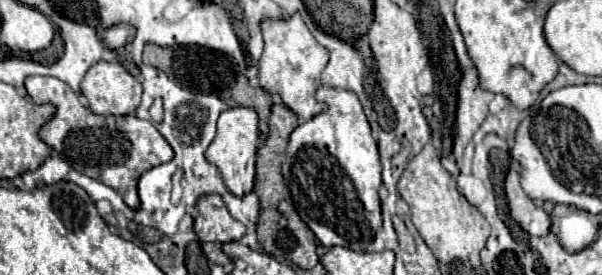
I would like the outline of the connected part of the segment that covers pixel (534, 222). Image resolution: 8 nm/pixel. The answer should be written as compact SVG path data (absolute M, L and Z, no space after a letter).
M516 170L508 172L504 192L510 206L510 216L520 224L524 232L528 232L530 236L546 236L550 232L548 214L526 196L526 192L520 186L520 174Z

